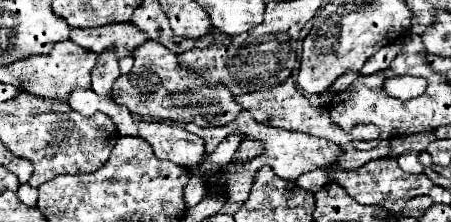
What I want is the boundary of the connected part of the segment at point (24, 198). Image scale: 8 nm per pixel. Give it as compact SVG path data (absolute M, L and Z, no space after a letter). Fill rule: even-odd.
M23 184L23 186L19 186L19 190L17 190L17 196L19 196L19 200L23 202L23 204L27 204L27 206L35 206L35 202L37 202L37 188L31 188L31 186L27 186L27 184Z

